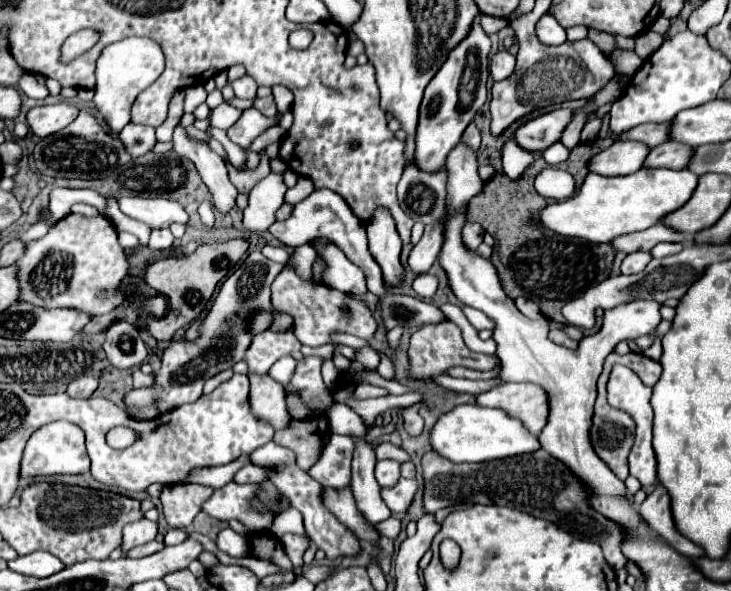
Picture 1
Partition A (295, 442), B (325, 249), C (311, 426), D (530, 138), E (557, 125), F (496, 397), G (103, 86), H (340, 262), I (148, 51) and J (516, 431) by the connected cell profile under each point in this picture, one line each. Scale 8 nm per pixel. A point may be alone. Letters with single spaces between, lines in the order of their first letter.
A C
B H
D E
F
G I
J

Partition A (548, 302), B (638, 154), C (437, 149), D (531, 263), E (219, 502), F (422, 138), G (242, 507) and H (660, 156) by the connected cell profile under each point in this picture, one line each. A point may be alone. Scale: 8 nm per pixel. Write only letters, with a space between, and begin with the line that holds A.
A D
B
C F
E G
H

